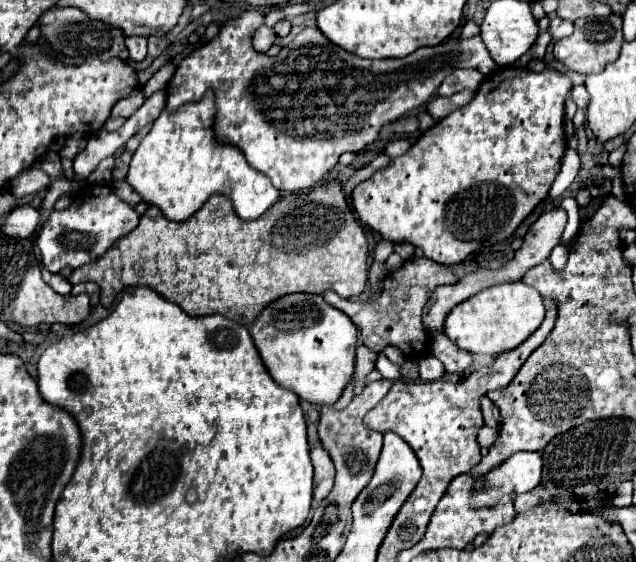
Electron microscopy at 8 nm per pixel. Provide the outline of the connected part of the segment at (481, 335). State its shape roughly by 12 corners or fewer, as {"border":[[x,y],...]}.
{"border":[[514,281],[456,305],[444,333],[496,357],[544,319],[542,295]]}

